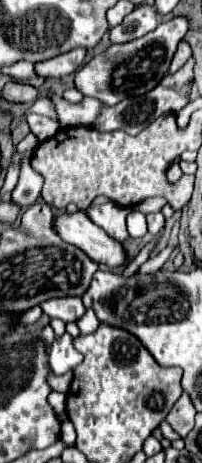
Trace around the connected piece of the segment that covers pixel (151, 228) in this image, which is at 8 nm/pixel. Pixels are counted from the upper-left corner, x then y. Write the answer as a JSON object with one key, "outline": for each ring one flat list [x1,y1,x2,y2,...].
{"outline":[[161,212,147,214,147,228,151,236,157,236,163,230,163,226,165,226,165,218,163,218]]}

